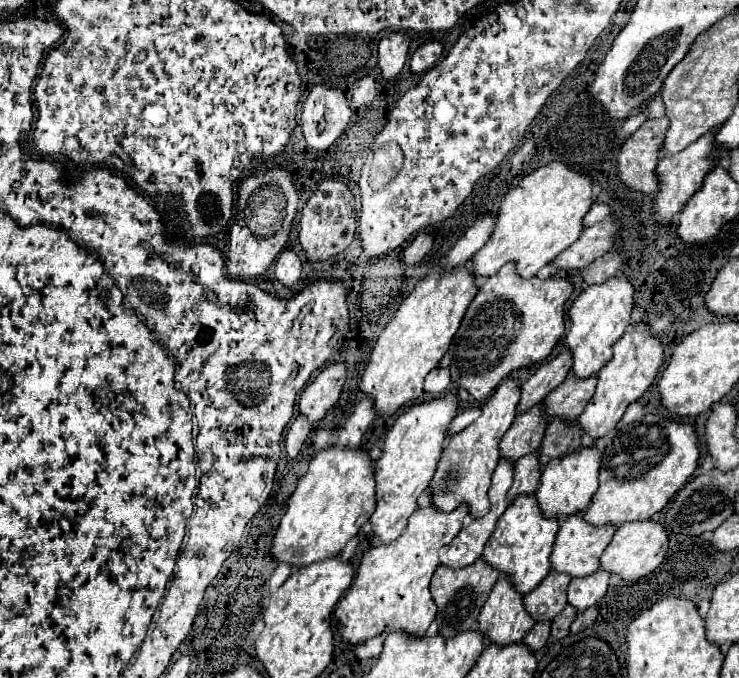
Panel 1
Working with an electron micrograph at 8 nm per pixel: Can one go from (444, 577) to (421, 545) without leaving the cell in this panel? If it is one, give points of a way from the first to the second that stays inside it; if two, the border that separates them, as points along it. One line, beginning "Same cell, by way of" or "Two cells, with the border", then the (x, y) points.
Two cells, with the border (435, 620), (438, 607), (435, 603), (435, 600), (433, 599), (433, 596), (431, 595), (430, 584), (435, 569), (440, 564)

